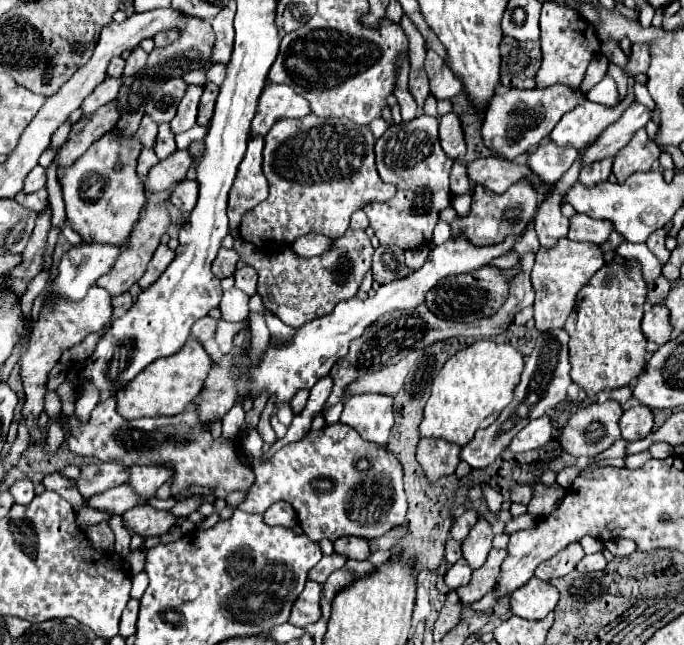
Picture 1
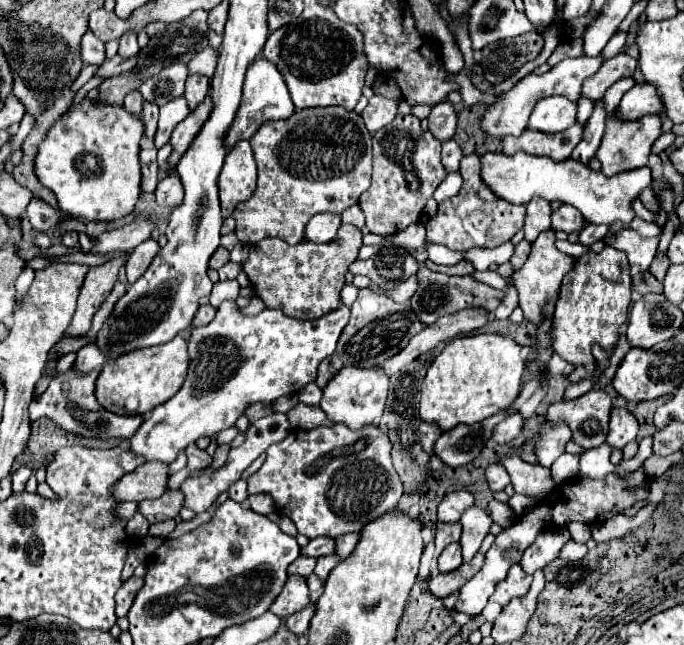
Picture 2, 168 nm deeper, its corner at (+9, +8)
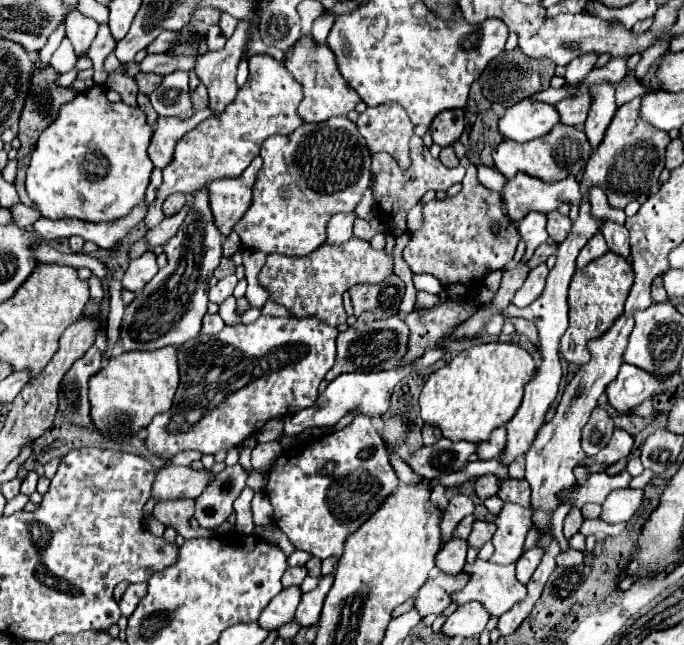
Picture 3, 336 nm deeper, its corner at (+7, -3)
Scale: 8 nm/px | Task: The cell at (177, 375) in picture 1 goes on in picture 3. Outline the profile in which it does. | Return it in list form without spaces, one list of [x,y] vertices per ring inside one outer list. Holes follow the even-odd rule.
[[[160,348],[158,352],[124,352],[110,356],[102,370],[90,378],[90,418],[102,436],[124,440],[146,428],[150,420],[166,412],[178,388],[176,348]]]

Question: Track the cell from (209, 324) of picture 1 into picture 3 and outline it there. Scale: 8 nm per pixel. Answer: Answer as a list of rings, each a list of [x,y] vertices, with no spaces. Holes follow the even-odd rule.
[[[206,314],[204,316],[204,324],[202,324],[202,334],[218,334],[224,328],[224,322],[220,318],[220,314]]]

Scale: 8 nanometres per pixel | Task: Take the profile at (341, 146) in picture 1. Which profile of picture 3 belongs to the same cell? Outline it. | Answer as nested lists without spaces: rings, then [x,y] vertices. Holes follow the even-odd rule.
[[[336,116],[318,124],[302,124],[290,136],[270,136],[264,140],[262,168],[258,170],[252,188],[252,206],[234,226],[244,248],[254,248],[264,254],[306,256],[326,242],[326,224],[338,212],[352,212],[370,184],[370,150],[362,140],[354,122],[346,116]]]

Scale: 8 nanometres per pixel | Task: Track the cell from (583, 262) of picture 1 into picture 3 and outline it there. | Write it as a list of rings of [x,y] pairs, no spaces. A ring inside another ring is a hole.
[[[538,264],[536,268],[530,270],[526,282],[522,284],[522,288],[516,292],[516,296],[512,298],[512,304],[514,306],[526,306],[526,304],[532,304],[540,294],[542,294],[542,288],[546,284],[546,276],[548,276],[548,268],[546,264]]]

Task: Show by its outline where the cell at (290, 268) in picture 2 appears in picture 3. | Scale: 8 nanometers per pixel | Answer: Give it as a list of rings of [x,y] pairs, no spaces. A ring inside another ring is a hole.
[[[352,236],[344,244],[322,244],[314,252],[294,258],[270,254],[266,266],[260,270],[260,284],[270,290],[270,298],[286,306],[296,318],[316,316],[328,326],[346,322],[342,296],[356,284],[380,284],[394,270],[394,258],[386,250],[374,250],[370,242]]]

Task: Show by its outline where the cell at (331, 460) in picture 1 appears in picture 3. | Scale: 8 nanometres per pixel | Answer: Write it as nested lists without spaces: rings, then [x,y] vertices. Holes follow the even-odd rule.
[[[356,416],[346,428],[322,436],[320,440],[288,448],[270,468],[266,494],[274,506],[274,522],[288,536],[296,550],[310,552],[324,560],[342,556],[344,540],[350,532],[358,530],[384,502],[384,498],[398,488],[398,478],[388,462],[386,446],[374,428],[370,416]]]

